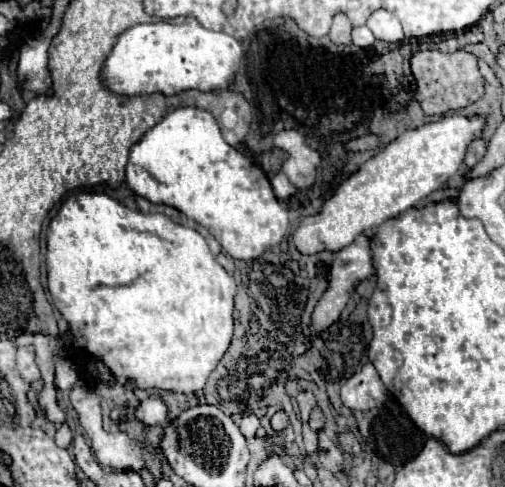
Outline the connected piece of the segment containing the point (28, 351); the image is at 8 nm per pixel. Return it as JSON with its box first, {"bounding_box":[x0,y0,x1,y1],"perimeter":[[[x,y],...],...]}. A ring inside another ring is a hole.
{"bounding_box":[17,346,41,382],"perimeter":[[[23,346],[17,352],[17,370],[27,382],[35,382],[41,378],[39,368],[35,364],[35,348],[33,346]]]}

